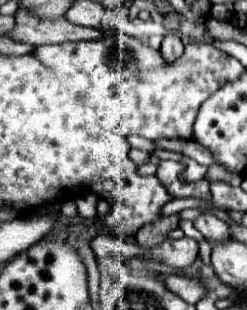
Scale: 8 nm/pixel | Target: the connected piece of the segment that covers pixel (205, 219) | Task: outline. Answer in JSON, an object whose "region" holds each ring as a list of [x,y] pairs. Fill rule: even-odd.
{"region":[[[202,213],[194,219],[194,227],[212,241],[226,241],[230,239],[230,227],[226,221],[218,219],[214,213]]]}

